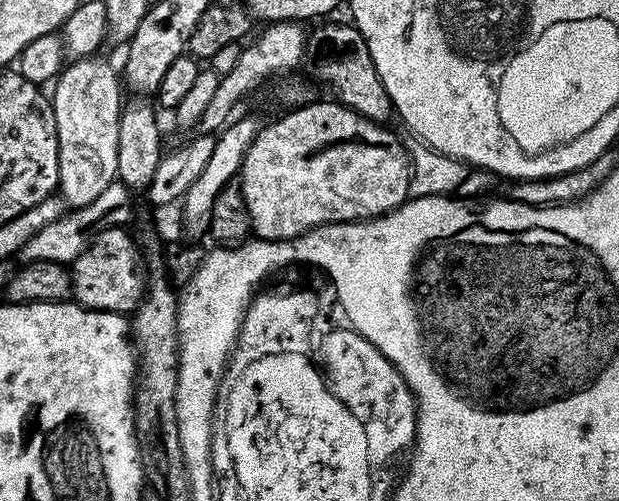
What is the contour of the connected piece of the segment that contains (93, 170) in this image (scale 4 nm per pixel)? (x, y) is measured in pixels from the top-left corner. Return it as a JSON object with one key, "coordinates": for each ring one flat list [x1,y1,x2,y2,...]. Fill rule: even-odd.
{"coordinates":[[86,56,68,63,54,81,51,101,59,140,58,191,72,209,91,204,116,181,119,119,123,86,118,71,101,56]]}

